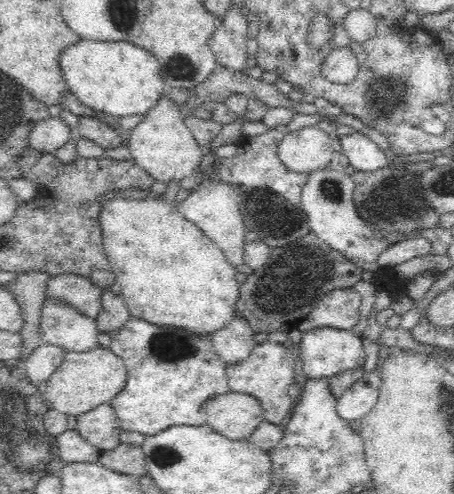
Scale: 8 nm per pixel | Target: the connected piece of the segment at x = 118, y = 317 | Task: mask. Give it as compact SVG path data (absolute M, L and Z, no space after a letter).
M105 290L101 296L101 309L95 319L98 332L119 331L129 318L131 316L122 294Z

